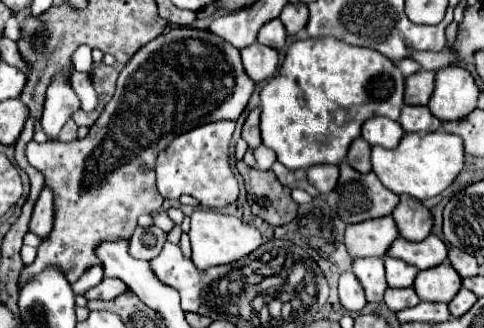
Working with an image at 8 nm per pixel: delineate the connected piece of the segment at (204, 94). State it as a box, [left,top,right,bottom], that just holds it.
[21,27,255,285]

